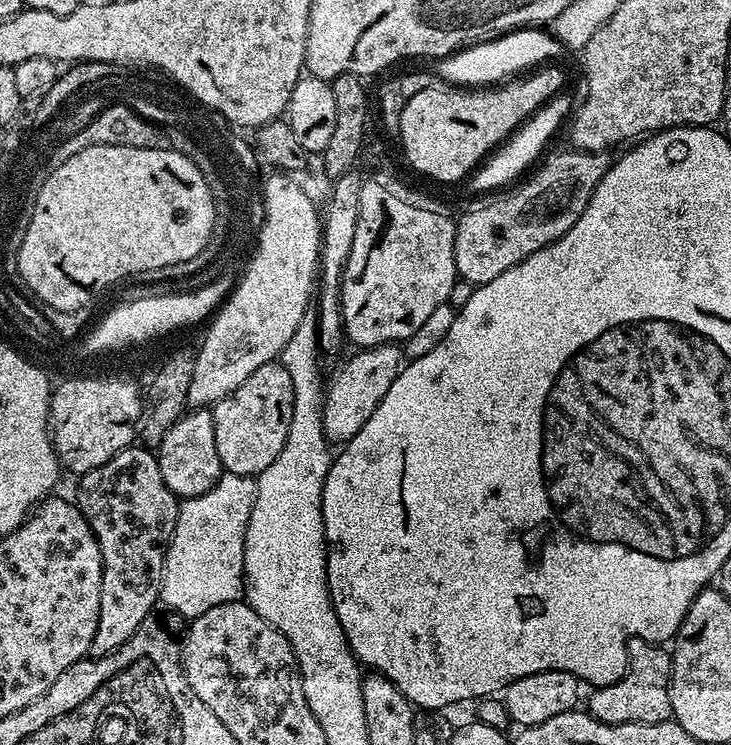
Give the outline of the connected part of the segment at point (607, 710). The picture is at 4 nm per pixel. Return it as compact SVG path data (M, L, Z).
M639 638L629 639L628 670L624 677L605 688L595 689L586 705L587 711L604 724L653 724L673 719L670 690L672 689L672 653Z

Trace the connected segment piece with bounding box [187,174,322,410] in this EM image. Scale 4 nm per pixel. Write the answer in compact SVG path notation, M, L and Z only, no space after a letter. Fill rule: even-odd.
M272 174L262 184L263 223L259 227L259 237L255 251L251 253L245 276L238 280L227 299L207 325L208 333L195 353L194 376L191 379L188 401L193 409L204 410L225 400L254 370L273 363L280 351L290 342L294 330L298 328L305 312L309 309L308 298L312 292L312 278L318 274L318 259L322 248L322 222L316 214L316 204L296 184L291 184L284 174Z

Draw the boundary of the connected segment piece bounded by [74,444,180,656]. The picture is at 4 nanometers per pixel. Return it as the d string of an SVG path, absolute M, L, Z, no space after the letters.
M138 444L123 448L110 461L83 473L79 480L81 482L78 492L74 495L76 505L88 519L103 556L99 624L91 653L94 656L105 656L133 636L133 632L151 615L150 610L159 601L165 554L168 542L172 539L172 532L176 528L180 502L162 478L157 455Z

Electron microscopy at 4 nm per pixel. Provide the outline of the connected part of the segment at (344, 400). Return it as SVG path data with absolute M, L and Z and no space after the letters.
M380 345L377 348L361 349L354 355L338 372L337 376L331 377L326 388L324 398L324 435L329 441L340 441L346 444L360 431L372 416L381 398L390 388L390 382L395 378L402 367L402 352L397 345Z

